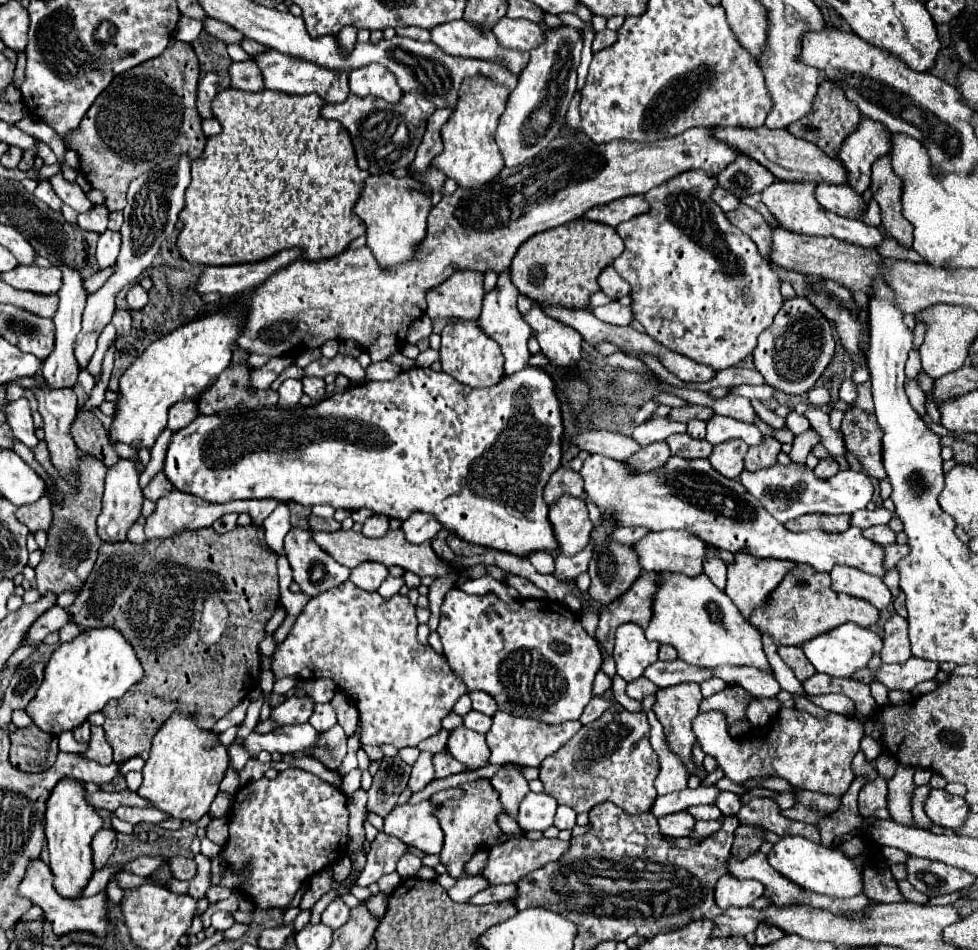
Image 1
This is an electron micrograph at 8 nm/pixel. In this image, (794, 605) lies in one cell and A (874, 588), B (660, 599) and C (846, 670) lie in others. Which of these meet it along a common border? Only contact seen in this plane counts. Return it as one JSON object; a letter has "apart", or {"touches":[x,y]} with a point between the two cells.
{"A":{"touches":[851,595]},"B":{"touches":[755,626]},"C":{"touches":[833,629]}}

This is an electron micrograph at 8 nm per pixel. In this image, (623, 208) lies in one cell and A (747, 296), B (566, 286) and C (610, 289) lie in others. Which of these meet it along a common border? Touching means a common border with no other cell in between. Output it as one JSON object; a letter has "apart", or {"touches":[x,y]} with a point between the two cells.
{"A":{"touches":[640,213]},"B":{"touches":[599,221]},"C":"apart"}

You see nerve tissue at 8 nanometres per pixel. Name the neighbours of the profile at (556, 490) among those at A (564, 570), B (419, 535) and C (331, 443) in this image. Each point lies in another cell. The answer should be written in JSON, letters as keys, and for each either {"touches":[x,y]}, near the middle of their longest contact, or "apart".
{"A":"apart","B":"apart","C":{"touches":[546,483]}}

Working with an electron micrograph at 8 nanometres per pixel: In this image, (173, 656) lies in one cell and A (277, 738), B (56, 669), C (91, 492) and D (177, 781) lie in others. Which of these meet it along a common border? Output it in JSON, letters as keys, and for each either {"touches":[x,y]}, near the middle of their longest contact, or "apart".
{"A":"apart","B":{"touches":[134,652]},"C":{"touches":[92,567]},"D":{"touches":[194,716]}}

